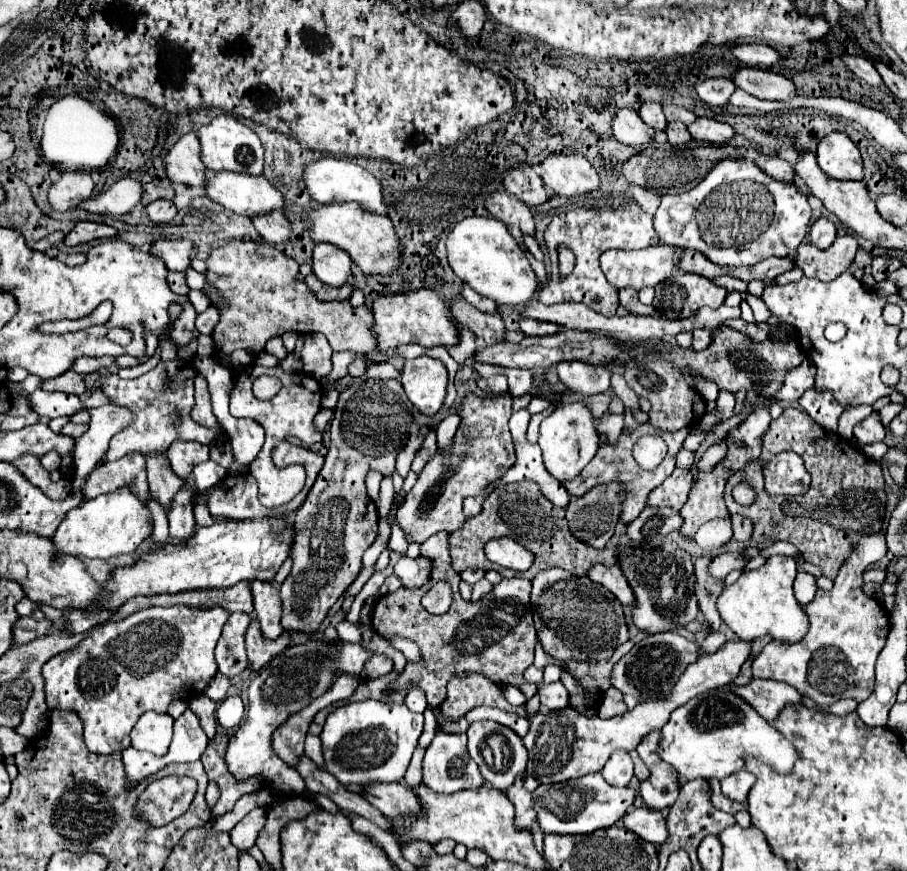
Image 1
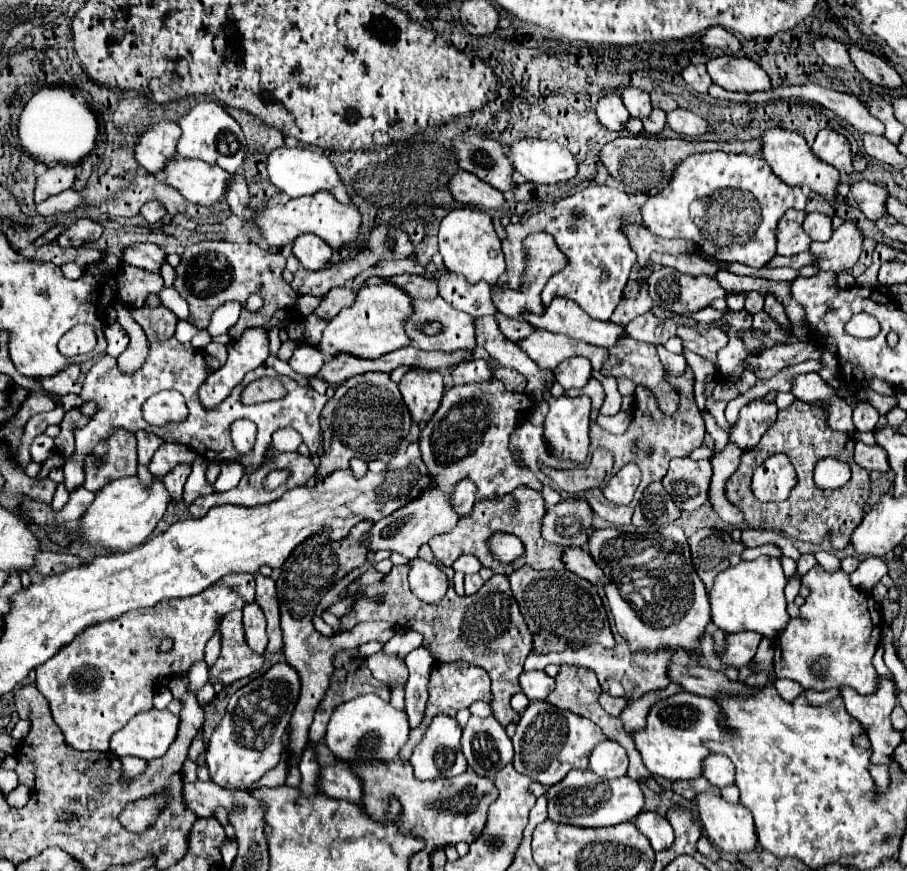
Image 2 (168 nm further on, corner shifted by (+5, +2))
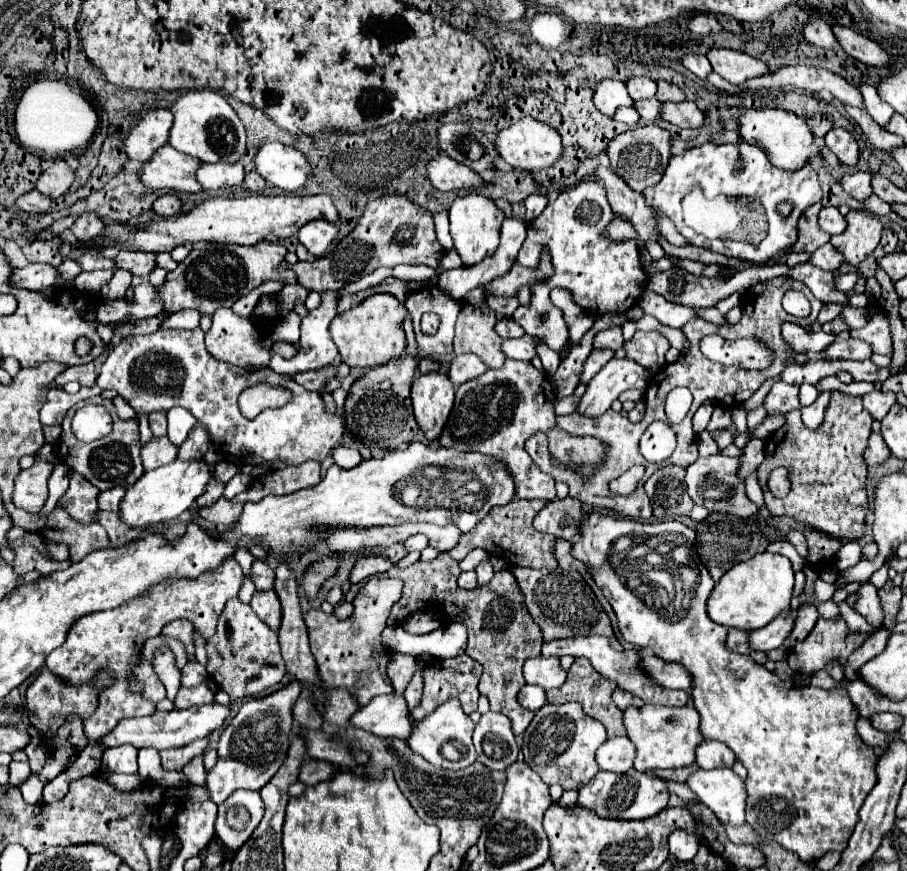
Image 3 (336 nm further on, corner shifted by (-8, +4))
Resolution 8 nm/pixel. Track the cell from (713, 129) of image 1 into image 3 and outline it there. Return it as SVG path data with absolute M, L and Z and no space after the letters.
M665 101L661 103L661 119L667 123L673 123L677 127L693 127L699 129L703 125L703 113L697 109L695 103L691 101Z

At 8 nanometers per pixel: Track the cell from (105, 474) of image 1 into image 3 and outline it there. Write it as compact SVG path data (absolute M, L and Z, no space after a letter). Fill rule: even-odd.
M101 396L93 397L92 399L83 400L71 407L61 423L63 431L61 437L57 441L57 455L79 475L83 475L87 481L91 481L97 489L105 491L111 487L131 487L143 473L143 465L141 465L141 443L139 443L139 423L137 419L131 421L123 421L117 417L115 407L109 399L103 399ZM84 401L84 402L83 402ZM88 403L105 405L113 417L113 433L107 435L105 439L97 441L97 447L85 447L85 443L81 443L79 439L75 439L71 429L72 418L76 411Z

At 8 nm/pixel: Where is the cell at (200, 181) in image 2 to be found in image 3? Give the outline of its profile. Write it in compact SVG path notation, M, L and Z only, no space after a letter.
M159 147L149 161L139 169L139 179L149 189L169 189L169 191L185 191L197 193L199 183L195 183L195 167L199 167L199 159L191 159L175 151L173 147Z

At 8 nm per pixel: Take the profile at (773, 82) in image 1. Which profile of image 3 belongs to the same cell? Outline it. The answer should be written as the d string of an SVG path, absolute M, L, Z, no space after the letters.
M711 49L707 59L713 71L731 83L743 83L753 75L765 75L769 71L761 59L733 49Z

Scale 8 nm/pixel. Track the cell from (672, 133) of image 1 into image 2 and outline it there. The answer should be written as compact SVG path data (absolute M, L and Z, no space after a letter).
M652 109L652 115L642 123L644 123L644 129L648 135L658 137L662 133L662 129L666 127L666 113L662 109Z

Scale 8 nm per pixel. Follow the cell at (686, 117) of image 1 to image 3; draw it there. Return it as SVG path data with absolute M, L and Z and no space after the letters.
M657 81L657 95L655 95L659 101L683 101L685 99L685 93L673 85L673 83L667 83L667 81Z

